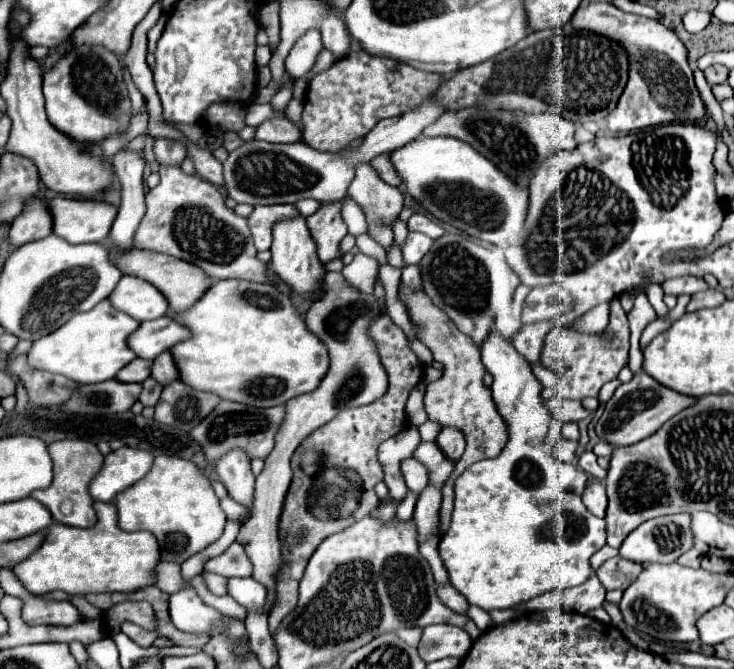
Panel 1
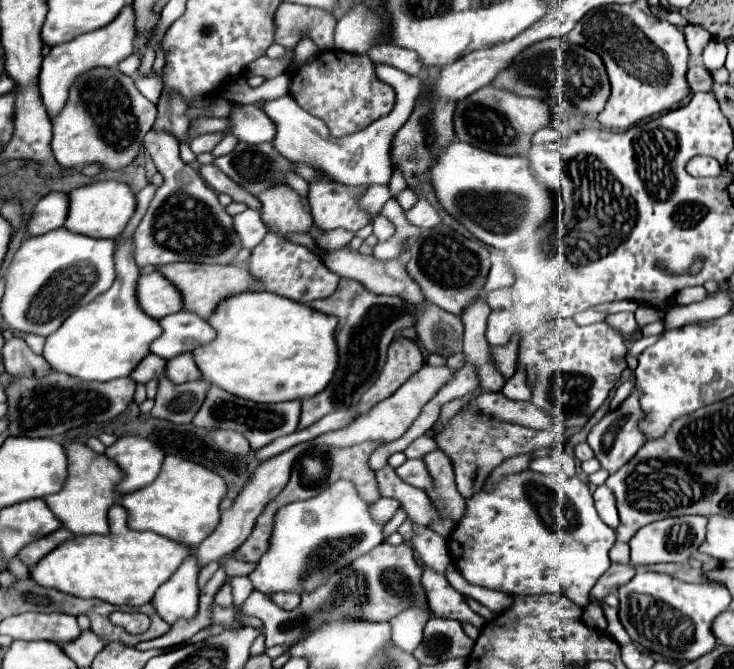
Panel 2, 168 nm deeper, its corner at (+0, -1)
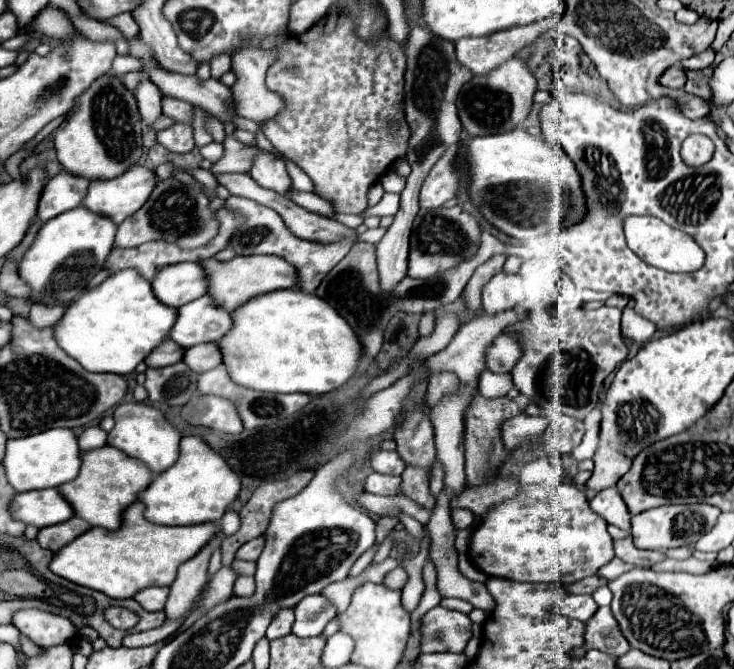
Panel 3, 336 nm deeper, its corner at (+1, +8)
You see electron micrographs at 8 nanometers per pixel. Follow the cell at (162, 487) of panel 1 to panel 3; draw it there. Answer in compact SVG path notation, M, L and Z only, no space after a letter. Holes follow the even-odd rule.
M182 437L178 461L138 493L146 505L144 517L158 525L198 525L216 523L230 503L240 493L240 477L226 465L226 461L206 447L200 437Z

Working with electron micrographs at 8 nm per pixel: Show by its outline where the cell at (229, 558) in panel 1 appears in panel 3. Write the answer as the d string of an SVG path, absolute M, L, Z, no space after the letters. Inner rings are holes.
M256 537L248 543L244 543L238 551L236 551L236 559L244 559L244 561L256 561L258 555L262 553L264 547L264 537Z

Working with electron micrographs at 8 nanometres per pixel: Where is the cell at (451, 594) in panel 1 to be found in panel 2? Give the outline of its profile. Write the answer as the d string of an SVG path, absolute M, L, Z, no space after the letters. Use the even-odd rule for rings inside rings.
M413 524L411 544L427 566L435 572L445 575L445 570L452 559L447 540L444 537L425 526Z

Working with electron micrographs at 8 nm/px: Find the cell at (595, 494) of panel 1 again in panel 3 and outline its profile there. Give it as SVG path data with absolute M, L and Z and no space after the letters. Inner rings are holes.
M608 487L600 493L596 493L596 497L590 501L590 507L598 515L602 515L608 523L612 523L620 529L626 529L626 531L630 529L630 513L616 487Z

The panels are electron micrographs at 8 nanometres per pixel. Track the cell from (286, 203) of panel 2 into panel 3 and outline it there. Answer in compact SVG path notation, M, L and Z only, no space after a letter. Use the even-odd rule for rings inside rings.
M260 153L250 169L252 179L266 189L272 189L280 195L288 195L294 187L292 187L292 179L286 173L286 167L280 159L276 159L270 153Z

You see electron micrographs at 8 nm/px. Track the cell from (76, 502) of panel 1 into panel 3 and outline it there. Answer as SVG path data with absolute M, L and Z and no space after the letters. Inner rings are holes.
M104 445L100 449L82 451L80 459L82 459L82 467L80 467L78 477L74 481L60 485L58 487L60 495L72 505L74 513L80 519L88 521L92 527L104 527L110 531L118 529L122 511L130 503L136 501L136 495L144 487L148 487L152 473L148 471L148 467L144 463L124 455L122 451L118 451L116 447L110 447L110 445Z

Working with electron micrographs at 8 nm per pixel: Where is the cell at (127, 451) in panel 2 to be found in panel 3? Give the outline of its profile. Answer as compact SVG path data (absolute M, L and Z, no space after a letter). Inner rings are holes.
M120 403L114 411L114 429L108 433L108 445L142 461L154 475L166 471L178 459L180 433L162 417L162 413L144 403Z

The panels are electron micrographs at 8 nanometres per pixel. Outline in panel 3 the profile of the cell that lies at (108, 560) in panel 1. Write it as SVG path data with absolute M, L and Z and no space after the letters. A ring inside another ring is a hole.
M132 503L132 517L122 519L122 527L116 531L92 527L72 543L56 551L56 559L50 563L50 571L88 589L102 591L112 599L128 599L138 591L152 585L172 585L178 567L194 557L216 535L216 523L188 525L188 527L164 527L144 519L144 503Z

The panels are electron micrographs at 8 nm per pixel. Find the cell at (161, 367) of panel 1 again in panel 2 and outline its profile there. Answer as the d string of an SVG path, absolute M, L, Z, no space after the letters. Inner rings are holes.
M185 354L185 356L175 356L173 360L167 362L167 370L165 376L169 380L173 380L175 384L181 382L191 382L191 380L199 380L201 372L193 360L193 354Z

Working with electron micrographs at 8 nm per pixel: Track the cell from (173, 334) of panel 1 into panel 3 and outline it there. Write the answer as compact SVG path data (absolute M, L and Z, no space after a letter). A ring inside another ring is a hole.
M204 295L178 307L178 317L168 337L180 347L188 349L198 343L218 341L230 327L230 313L218 307L208 295Z

